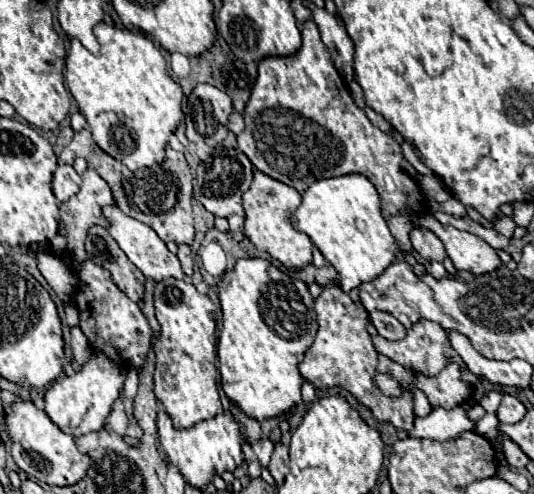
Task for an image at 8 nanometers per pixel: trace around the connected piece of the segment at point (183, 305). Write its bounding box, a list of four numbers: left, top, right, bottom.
[154,278,222,428]

